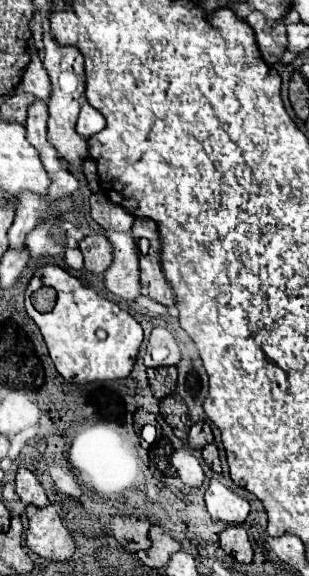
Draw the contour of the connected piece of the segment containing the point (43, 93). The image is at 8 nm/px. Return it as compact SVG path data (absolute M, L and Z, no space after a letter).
M29 41L29 55L31 55L31 63L27 65L27 69L21 77L21 87L27 93L33 93L43 103L47 103L49 95L51 95L51 81L49 81L49 75L43 67L41 59L37 57L37 49L33 47L33 41Z

